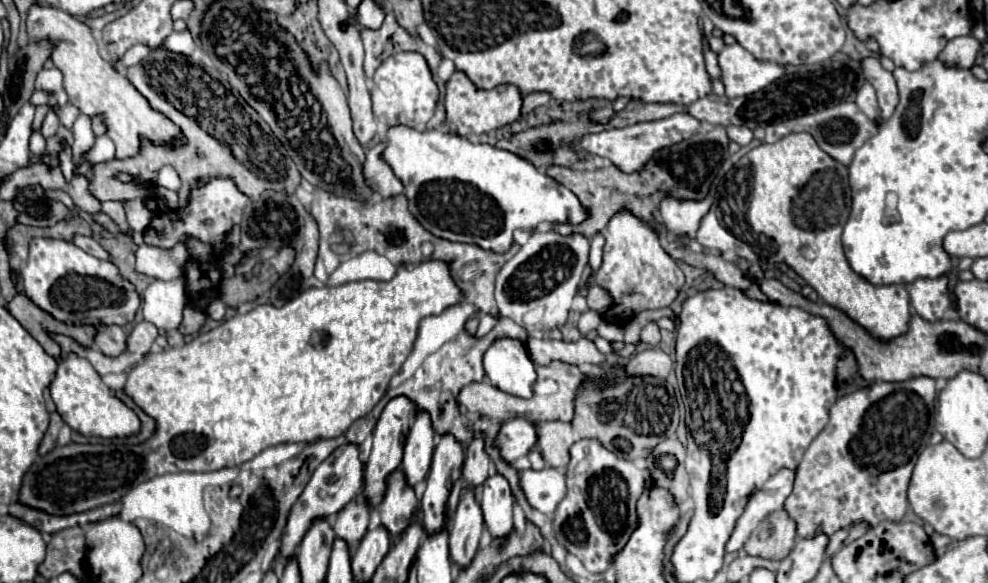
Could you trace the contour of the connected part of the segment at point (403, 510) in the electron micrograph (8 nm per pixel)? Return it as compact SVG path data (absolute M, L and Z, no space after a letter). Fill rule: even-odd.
M394 470L386 478L384 498L376 506L382 518L382 524L388 528L392 536L398 536L412 522L416 506L418 506L418 500L414 496L414 488L408 486L402 470Z

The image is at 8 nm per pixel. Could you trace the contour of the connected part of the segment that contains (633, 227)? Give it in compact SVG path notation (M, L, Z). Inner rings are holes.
M624 210L608 222L602 236L606 238L606 246L602 266L596 274L596 284L612 298L612 306L606 310L608 318L618 320L618 324L626 324L644 310L660 310L674 302L684 286L684 274L660 246L654 228Z

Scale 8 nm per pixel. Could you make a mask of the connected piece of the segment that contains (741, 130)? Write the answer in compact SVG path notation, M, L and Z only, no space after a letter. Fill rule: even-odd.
M728 126L726 128L726 134L728 134L728 138L732 140L732 142L736 142L736 144L740 144L740 146L746 146L746 144L750 144L752 142L752 130L750 128L746 128L746 126Z

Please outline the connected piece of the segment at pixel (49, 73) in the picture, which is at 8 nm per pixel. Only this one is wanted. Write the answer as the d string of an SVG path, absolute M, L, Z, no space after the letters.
M56 68L40 70L36 76L36 90L44 90L48 94L48 106L56 106L60 102L62 72Z

